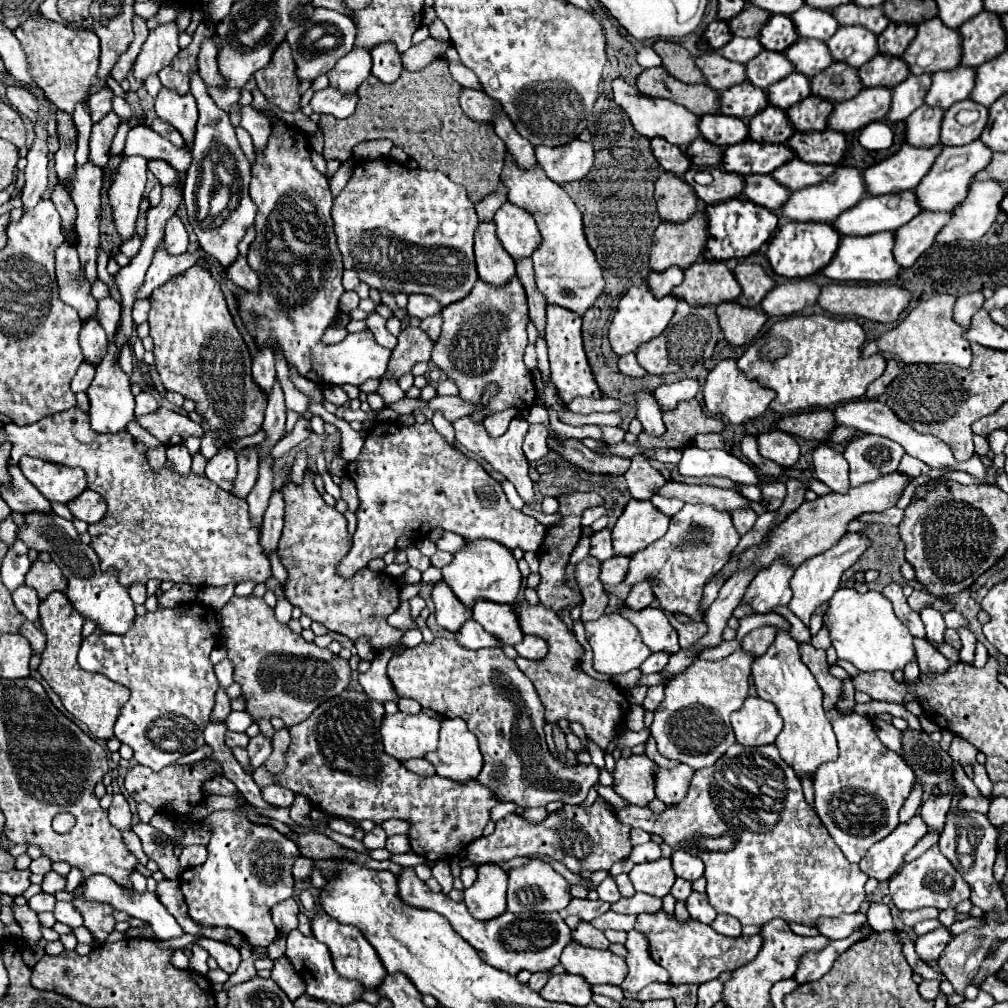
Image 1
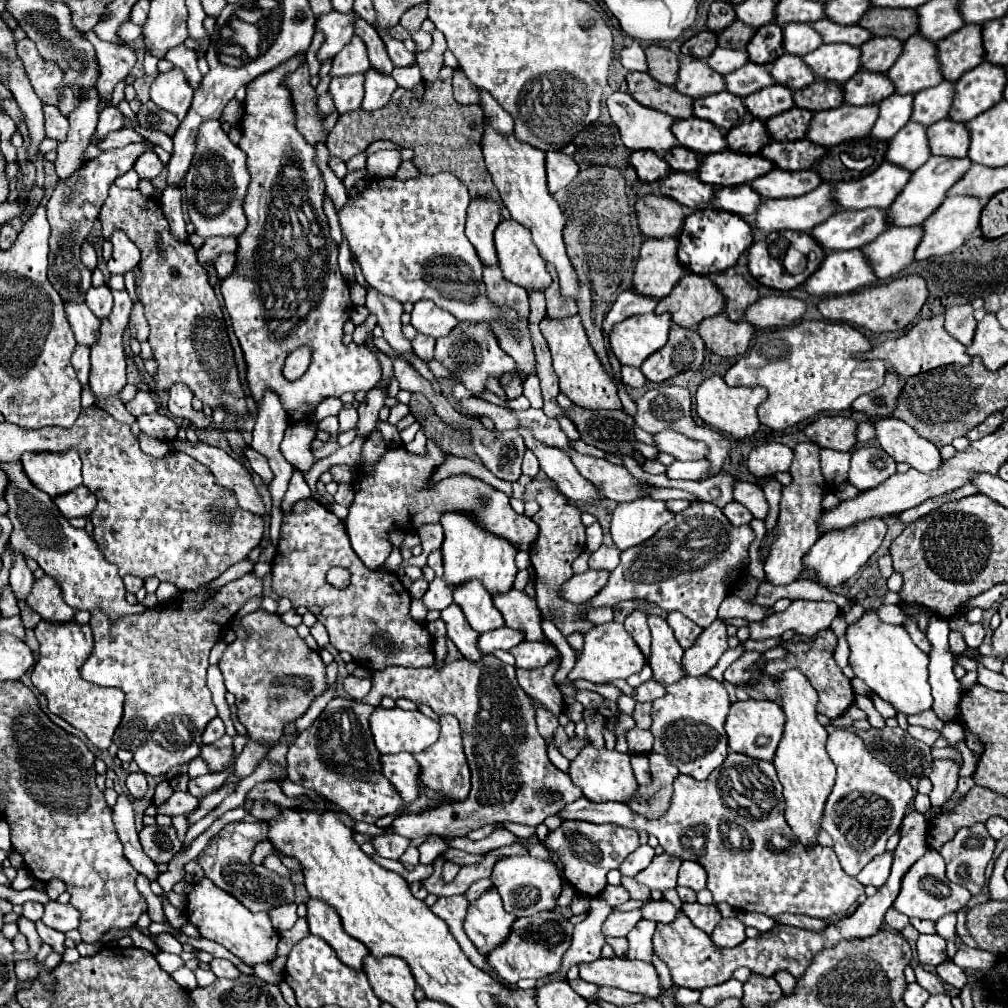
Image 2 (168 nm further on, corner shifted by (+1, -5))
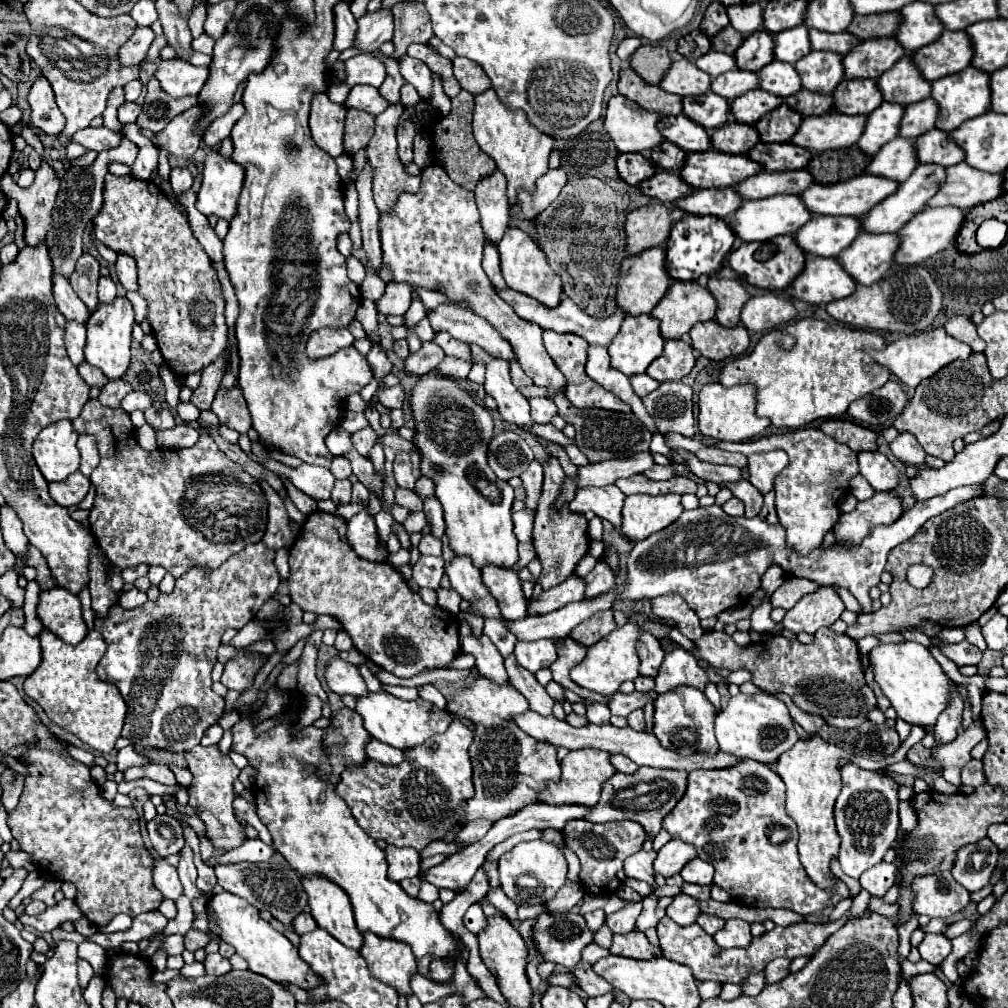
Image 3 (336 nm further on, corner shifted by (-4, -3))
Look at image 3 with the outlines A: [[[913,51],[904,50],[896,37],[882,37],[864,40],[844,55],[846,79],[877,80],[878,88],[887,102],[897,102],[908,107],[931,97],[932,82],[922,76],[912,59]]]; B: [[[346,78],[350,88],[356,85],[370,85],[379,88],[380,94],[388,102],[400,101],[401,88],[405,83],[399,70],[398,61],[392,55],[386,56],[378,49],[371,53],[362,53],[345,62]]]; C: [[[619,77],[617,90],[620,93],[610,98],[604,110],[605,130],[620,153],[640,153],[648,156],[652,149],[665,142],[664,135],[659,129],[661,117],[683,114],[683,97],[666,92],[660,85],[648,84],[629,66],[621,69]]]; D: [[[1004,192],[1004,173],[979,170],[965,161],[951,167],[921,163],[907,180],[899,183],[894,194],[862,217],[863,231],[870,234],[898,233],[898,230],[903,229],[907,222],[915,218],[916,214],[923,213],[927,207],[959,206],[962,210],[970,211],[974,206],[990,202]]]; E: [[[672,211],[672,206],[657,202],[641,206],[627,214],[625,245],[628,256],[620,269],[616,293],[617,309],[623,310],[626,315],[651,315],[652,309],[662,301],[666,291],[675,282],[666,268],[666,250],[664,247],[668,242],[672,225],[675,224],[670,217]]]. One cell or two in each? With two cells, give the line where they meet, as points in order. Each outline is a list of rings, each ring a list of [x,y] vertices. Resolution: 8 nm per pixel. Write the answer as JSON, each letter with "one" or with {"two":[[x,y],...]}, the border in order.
{"A":{"two":[[907,51],[892,65],[876,79]]},"B":{"two":[[371,53],[384,69],[384,79],[379,87]]},"C":{"two":[[619,94],[635,101],[650,111],[654,111],[660,117]]},"D":{"two":[[947,167],[942,185],[927,202],[927,206]]},"E":{"two":[[663,246],[653,245],[638,253],[628,255]]}}

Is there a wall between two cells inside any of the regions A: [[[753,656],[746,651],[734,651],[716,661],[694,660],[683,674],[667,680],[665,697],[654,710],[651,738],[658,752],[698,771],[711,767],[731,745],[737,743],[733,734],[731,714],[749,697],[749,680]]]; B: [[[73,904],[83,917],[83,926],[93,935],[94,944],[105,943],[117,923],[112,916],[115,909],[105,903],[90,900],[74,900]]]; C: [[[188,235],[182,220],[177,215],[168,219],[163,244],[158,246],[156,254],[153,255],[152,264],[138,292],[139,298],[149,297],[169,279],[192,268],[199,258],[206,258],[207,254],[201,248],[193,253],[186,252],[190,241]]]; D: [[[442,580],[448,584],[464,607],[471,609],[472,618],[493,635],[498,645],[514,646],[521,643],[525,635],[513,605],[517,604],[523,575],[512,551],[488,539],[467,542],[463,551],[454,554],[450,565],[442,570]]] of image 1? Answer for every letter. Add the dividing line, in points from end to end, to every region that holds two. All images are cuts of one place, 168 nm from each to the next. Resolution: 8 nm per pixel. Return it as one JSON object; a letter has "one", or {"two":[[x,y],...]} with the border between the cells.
{"A":"one","B":"one","C":{"two":[[163,244],[162,246],[170,254],[186,253]]},"D":{"two":[[512,606],[481,599],[472,606],[471,610]]}}

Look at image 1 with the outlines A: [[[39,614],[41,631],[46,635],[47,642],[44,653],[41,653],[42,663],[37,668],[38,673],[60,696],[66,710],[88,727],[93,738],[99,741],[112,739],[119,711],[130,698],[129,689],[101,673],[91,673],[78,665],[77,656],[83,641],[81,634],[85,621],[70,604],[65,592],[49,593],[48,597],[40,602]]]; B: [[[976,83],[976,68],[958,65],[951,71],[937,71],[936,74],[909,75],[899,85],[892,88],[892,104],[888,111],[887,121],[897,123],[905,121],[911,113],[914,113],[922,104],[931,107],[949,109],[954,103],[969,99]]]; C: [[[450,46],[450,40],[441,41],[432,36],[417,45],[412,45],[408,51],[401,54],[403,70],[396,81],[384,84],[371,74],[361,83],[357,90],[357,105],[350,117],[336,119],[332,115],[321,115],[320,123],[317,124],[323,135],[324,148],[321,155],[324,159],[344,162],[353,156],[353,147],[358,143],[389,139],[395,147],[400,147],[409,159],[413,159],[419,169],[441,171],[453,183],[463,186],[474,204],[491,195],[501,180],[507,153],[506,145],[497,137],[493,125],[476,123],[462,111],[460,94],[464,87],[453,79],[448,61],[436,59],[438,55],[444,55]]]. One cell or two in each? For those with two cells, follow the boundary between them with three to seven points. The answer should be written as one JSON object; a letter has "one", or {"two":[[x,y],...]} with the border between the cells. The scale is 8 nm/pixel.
{"A":"one","B":{"two":[[933,74],[931,76],[931,85],[924,95],[925,103]]},"C":{"two":[[435,59],[419,70],[403,70]]}}

